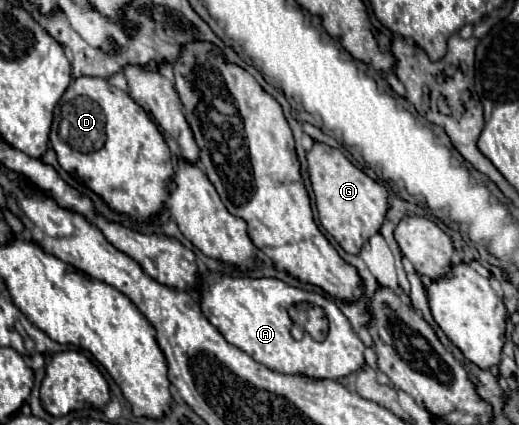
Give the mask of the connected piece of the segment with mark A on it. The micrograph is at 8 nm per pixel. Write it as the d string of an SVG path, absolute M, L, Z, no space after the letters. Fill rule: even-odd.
M207 272L201 276L197 286L199 306L205 318L225 336L225 340L243 352L247 352L253 360L265 364L273 372L281 374L305 374L309 378L341 378L351 372L357 372L365 366L363 358L363 342L351 328L349 320L343 316L339 306L317 292L307 292L295 286L289 286L277 278L251 278L251 276L227 276L217 272ZM297 302L313 302L323 308L329 320L329 334L323 342L305 336L303 340L293 340L289 334L291 318L287 310Z

